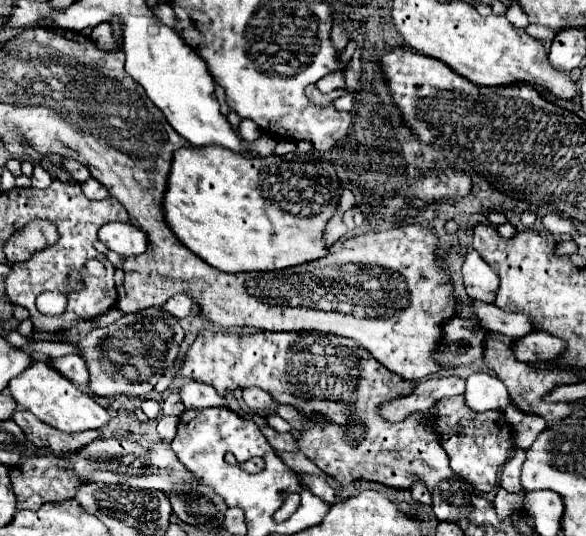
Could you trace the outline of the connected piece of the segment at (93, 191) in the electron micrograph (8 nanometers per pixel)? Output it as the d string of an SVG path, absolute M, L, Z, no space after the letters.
M89 177L85 183L81 183L81 191L85 193L87 199L107 199L109 197L107 189L103 189L103 185L99 185L99 181L95 181L93 177Z

